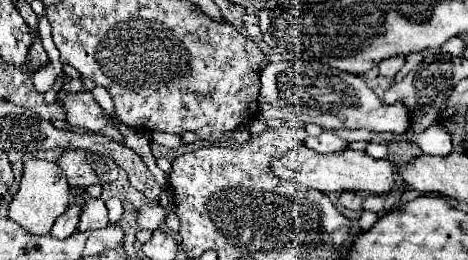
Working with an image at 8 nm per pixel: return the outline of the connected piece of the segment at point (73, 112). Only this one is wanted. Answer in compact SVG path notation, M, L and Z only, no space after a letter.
M58 91L56 99L64 105L64 113L66 113L66 123L72 129L86 129L86 131L102 131L110 119L104 117L102 107L96 103L96 99L92 97L92 93L82 91L82 93L64 93Z

